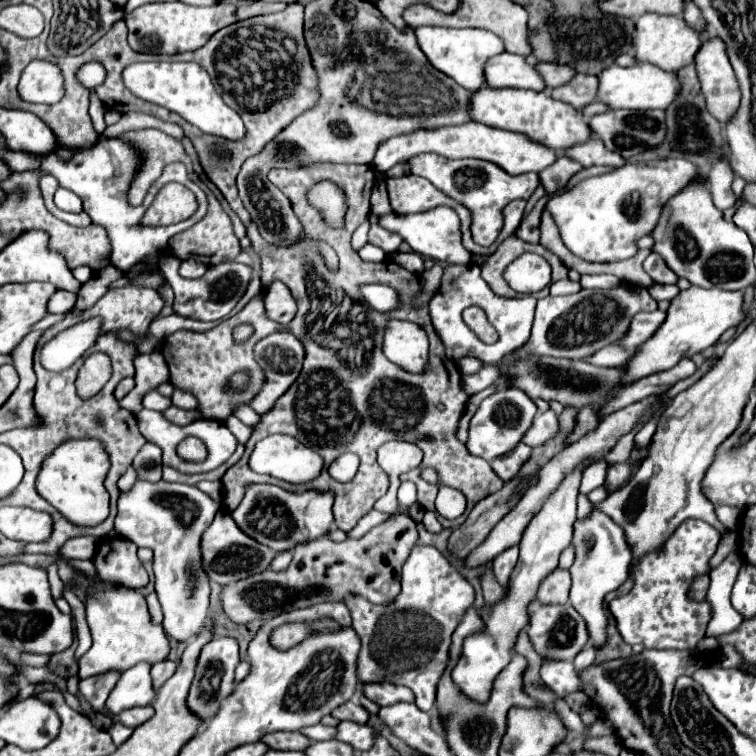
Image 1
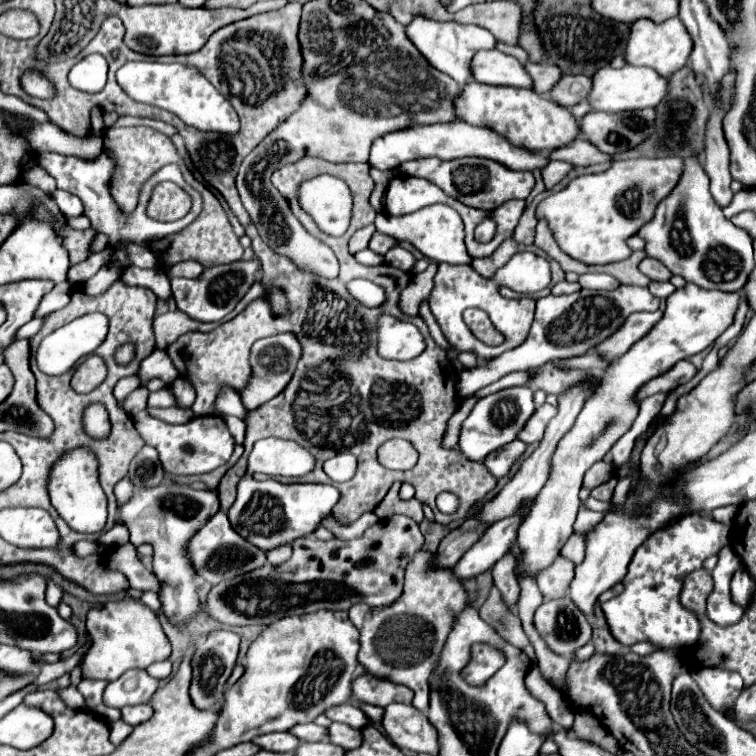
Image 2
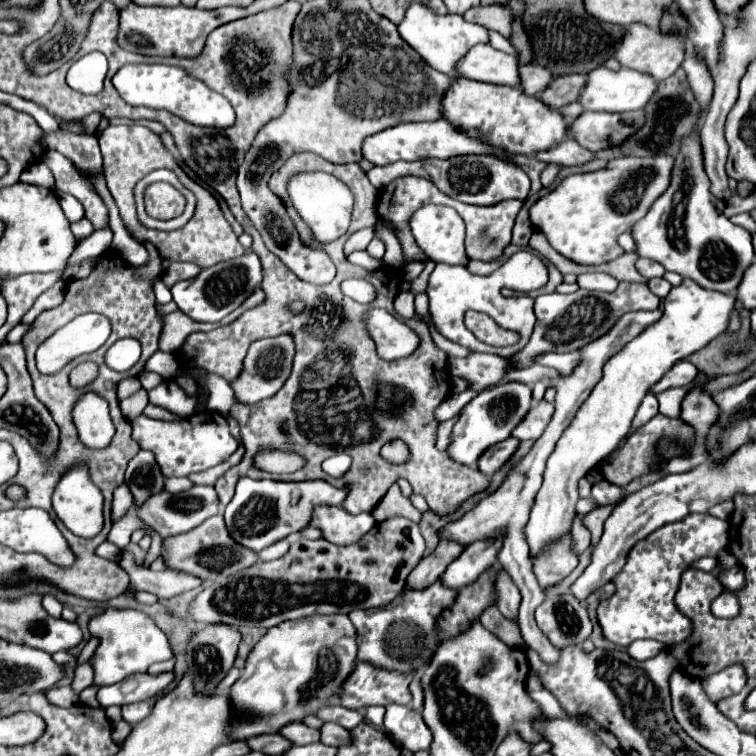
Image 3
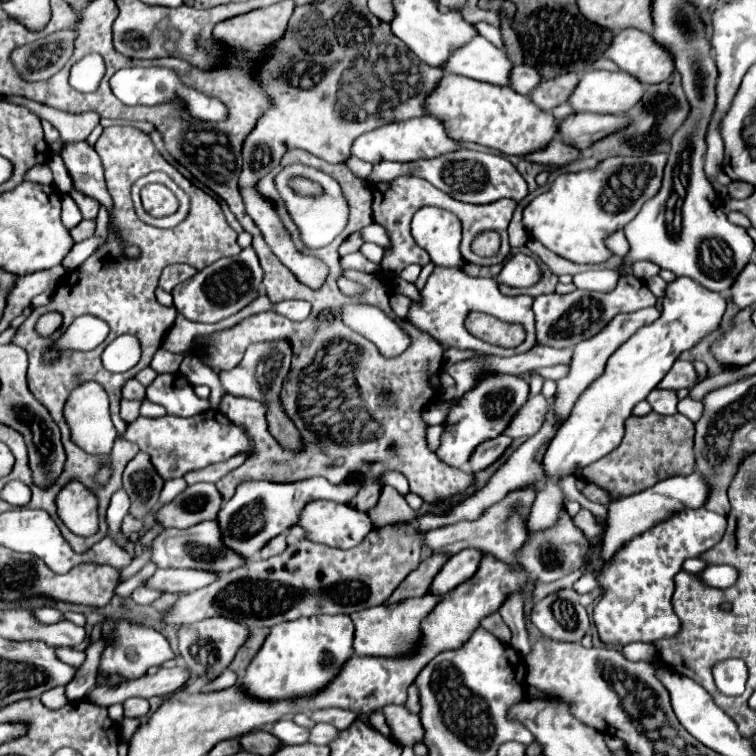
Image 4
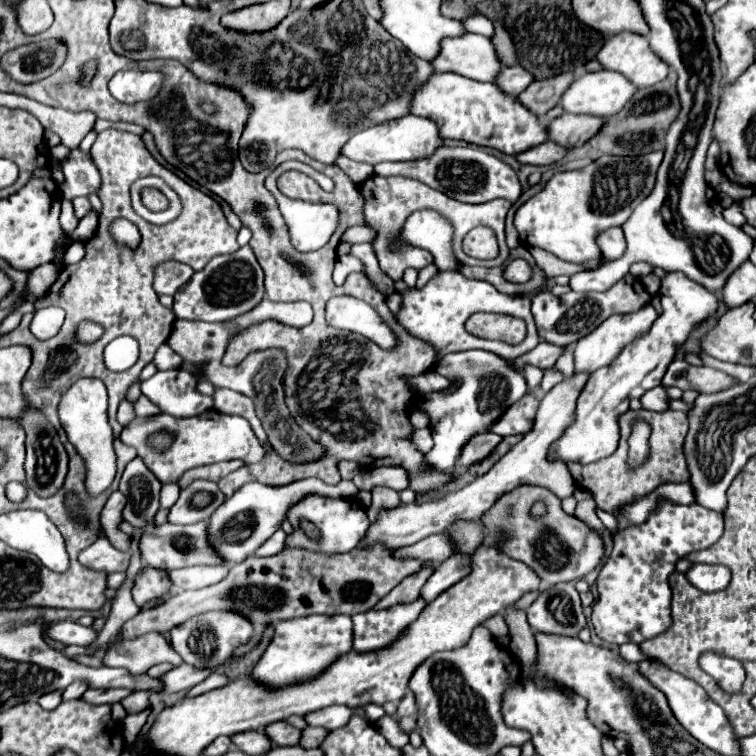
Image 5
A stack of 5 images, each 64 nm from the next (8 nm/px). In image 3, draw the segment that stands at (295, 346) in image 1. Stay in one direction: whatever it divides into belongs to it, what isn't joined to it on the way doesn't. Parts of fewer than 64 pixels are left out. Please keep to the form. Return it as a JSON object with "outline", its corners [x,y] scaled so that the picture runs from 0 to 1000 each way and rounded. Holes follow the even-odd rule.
{"outline":[[[368,444],[368,447],[349,447],[349,450],[341,450],[336,452],[331,460],[328,460],[328,468],[323,474],[323,487],[320,492],[315,495],[312,503],[304,505],[307,516],[310,516],[310,524],[317,529],[317,532],[325,532],[325,534],[336,534],[336,532],[344,532],[347,526],[360,526],[378,505],[381,495],[384,495],[384,487],[386,487],[386,474],[389,474],[389,452],[386,452],[386,444]]]}

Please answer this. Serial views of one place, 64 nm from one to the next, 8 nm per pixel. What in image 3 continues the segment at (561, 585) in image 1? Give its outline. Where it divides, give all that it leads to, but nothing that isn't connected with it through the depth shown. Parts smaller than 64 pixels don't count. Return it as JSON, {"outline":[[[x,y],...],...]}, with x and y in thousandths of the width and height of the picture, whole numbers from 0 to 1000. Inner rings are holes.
{"outline":[[[743,706],[735,717],[720,722],[720,728],[704,738],[704,754],[717,778],[735,772],[765,749],[765,735],[757,725],[757,706]]]}

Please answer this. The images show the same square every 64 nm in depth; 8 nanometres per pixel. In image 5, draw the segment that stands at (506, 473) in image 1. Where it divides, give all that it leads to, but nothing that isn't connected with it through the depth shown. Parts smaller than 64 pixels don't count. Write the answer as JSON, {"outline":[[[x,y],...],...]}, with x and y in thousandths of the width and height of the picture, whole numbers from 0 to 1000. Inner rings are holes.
{"outline":[[[635,571],[630,577],[624,577],[614,590],[611,590],[611,601],[608,601],[608,614],[614,616],[622,616],[638,606],[643,606],[653,593],[656,587],[661,585],[664,579],[651,574],[651,571]]]}

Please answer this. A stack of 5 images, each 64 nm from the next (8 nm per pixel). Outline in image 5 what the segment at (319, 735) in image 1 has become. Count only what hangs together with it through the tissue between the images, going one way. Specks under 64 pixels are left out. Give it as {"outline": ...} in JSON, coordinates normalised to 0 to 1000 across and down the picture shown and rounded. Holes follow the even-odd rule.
{"outline":[[[360,955],[349,963],[352,974],[365,984],[365,987],[389,987],[392,979],[397,979],[397,966],[384,960],[381,955]]]}

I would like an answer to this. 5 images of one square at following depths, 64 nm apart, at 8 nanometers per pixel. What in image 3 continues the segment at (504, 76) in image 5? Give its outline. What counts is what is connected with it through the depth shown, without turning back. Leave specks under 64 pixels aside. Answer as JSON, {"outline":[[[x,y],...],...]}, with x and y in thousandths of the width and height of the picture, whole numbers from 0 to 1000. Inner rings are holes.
{"outline":[[[709,85],[688,87],[688,116],[696,124],[709,127],[712,122],[717,122],[725,114],[728,106],[730,106],[730,98],[722,90],[714,90]]]}

